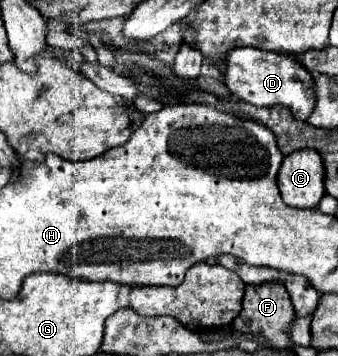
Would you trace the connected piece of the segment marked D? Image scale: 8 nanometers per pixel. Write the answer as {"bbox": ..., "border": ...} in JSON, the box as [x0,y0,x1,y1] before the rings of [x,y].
{"bbox":[222,46,314,120],"border":[[[252,46],[236,48],[228,52],[224,58],[222,80],[234,98],[254,106],[284,104],[292,108],[292,112],[296,114],[296,120],[306,120],[314,108],[312,74],[290,54],[278,54],[270,50],[252,48]]]}

